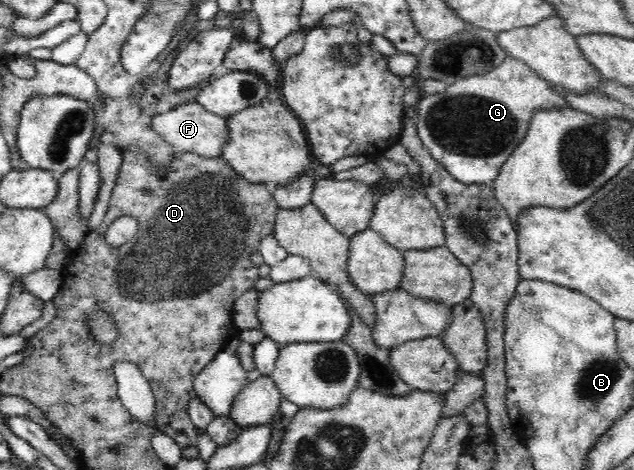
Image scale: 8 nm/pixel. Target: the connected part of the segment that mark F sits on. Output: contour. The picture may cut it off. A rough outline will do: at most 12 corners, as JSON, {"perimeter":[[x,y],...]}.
{"perimeter":[[196,100],[155,114],[150,129],[184,153],[221,157],[225,117]]}

